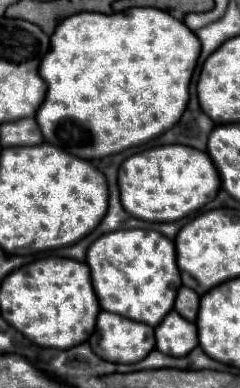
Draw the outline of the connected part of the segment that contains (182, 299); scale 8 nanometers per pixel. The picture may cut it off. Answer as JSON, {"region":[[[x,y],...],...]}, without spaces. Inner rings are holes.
{"region":[[[180,287],[174,309],[176,309],[184,319],[194,321],[196,315],[198,315],[198,305],[200,305],[200,297],[196,295],[196,291],[192,291],[192,289],[188,289],[188,287]]]}

